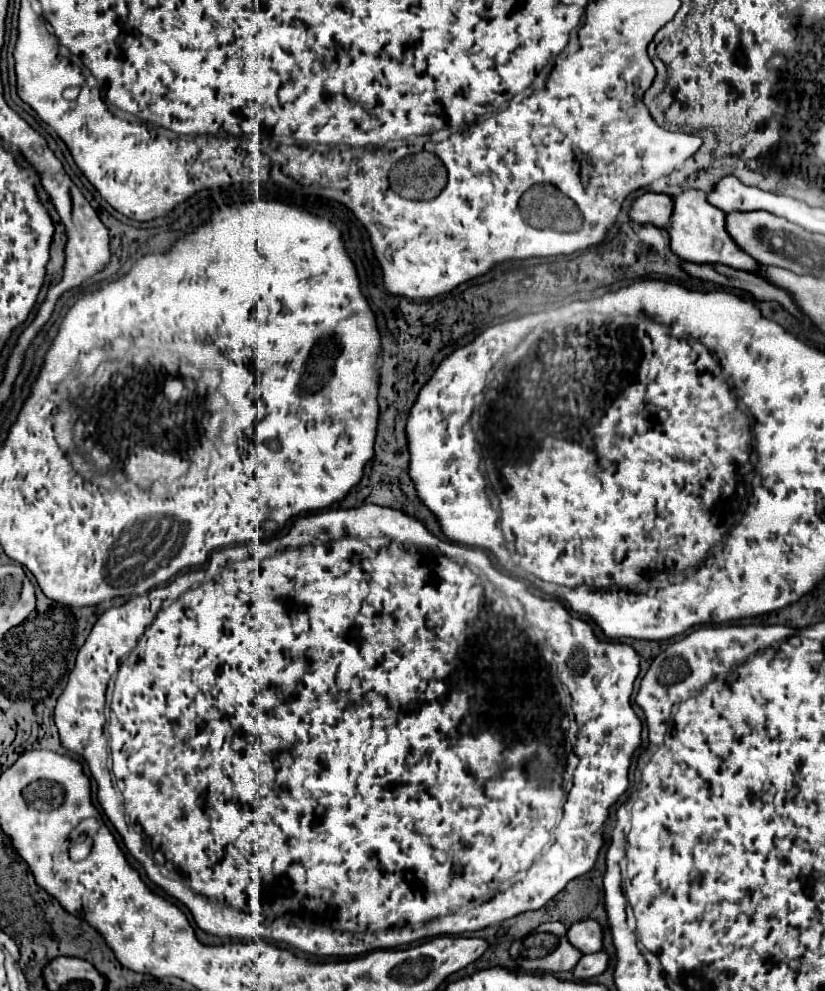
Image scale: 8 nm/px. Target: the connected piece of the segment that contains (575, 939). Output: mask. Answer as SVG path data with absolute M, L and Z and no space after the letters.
M582 920L568 928L568 942L582 954L602 950L602 926L596 920Z

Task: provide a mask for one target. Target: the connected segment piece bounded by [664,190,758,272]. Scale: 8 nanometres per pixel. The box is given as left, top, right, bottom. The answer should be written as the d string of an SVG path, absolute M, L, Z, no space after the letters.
M686 190L686 192L672 196L672 200L674 200L674 210L664 230L668 232L670 248L678 258L696 262L696 264L716 264L718 262L718 264L732 266L736 270L756 272L758 264L754 262L754 258L738 250L738 246L730 242L730 236L726 234L726 226L724 226L724 212L706 200L706 192Z

